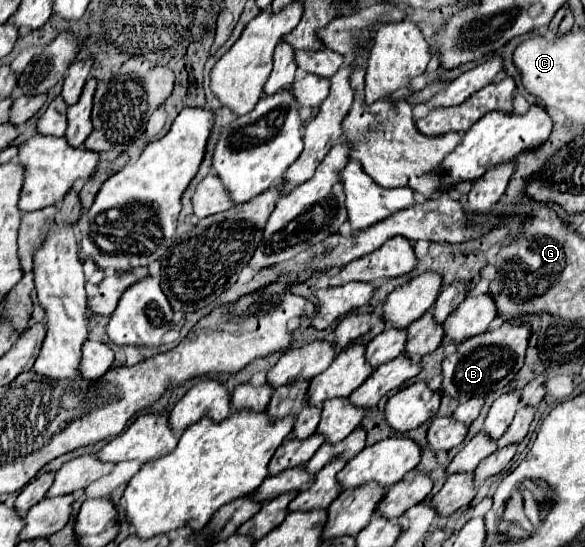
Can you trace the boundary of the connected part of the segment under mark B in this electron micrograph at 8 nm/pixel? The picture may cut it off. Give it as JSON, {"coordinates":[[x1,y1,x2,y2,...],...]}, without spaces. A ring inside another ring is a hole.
{"coordinates":[[509,324,495,330,487,330,479,336,473,336,461,344,457,344,455,352,443,360,443,384,441,390,461,402,473,396,485,396,495,388,503,378,517,374,525,362,525,350,531,338,531,324]]}

